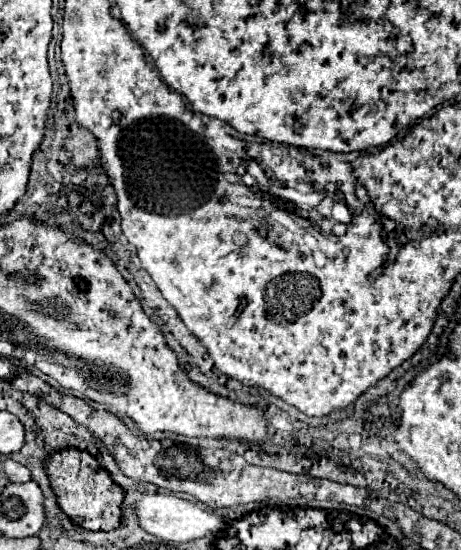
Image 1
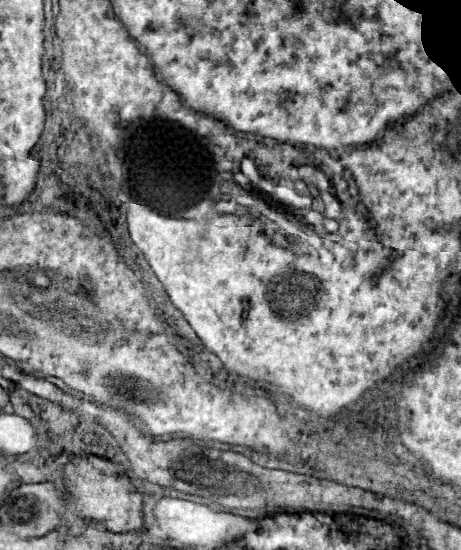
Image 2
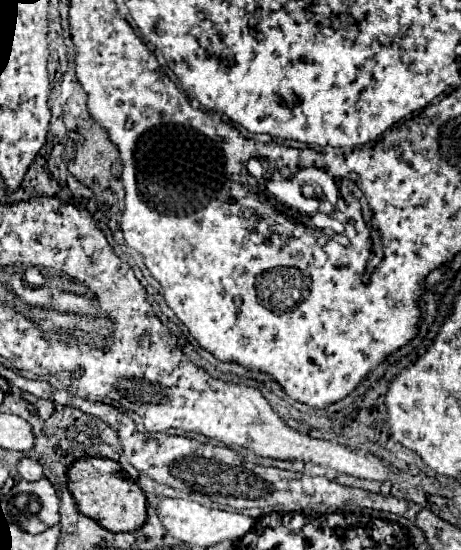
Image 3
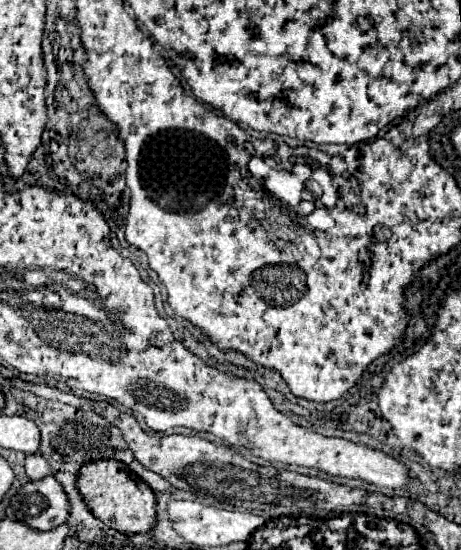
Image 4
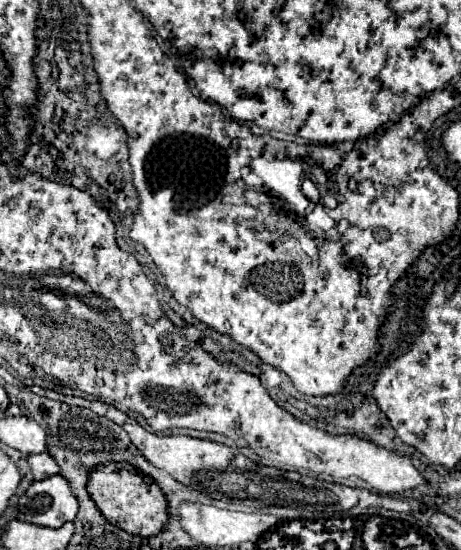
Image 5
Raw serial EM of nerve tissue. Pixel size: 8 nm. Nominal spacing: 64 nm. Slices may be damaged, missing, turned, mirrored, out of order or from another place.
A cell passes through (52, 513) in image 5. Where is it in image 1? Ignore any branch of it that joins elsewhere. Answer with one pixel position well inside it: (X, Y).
(19, 512)

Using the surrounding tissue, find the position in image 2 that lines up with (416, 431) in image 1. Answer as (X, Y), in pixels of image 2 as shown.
(423, 433)

